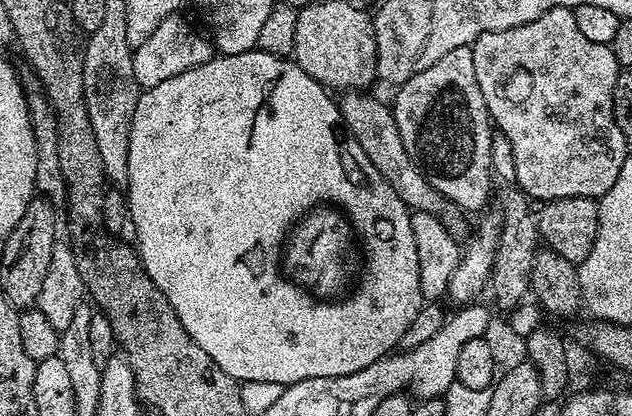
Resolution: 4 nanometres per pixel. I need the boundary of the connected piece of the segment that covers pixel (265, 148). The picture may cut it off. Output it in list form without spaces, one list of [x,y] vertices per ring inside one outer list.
[[[255,49],[235,55],[215,54],[214,58],[204,61],[204,65],[196,65],[196,69],[188,69],[188,73],[176,73],[176,77],[168,77],[168,81],[160,81],[160,85],[145,88],[138,96],[136,113],[132,117],[132,133],[128,145],[128,181],[124,190],[128,204],[128,219],[132,224],[132,231],[134,227],[135,237],[138,238],[136,250],[138,258],[142,261],[142,270],[162,290],[164,297],[168,297],[168,305],[176,309],[176,317],[180,325],[188,329],[192,341],[196,341],[196,345],[200,345],[200,349],[204,349],[204,353],[208,353],[208,357],[212,357],[212,361],[216,361],[216,365],[220,365],[220,369],[224,369],[224,373],[238,380],[239,384],[248,381],[276,381],[289,385],[312,377],[340,377],[348,373],[356,373],[372,365],[377,359],[391,354],[397,348],[398,342],[394,339],[394,331],[408,329],[408,325],[412,325],[412,317],[416,317],[424,302],[420,293],[416,237],[412,237],[410,224],[412,212],[404,205],[404,201],[400,201],[396,189],[392,189],[392,185],[388,185],[388,181],[380,177],[380,169],[376,169],[376,165],[368,161],[368,153],[364,153],[364,149],[360,149],[358,142],[347,132],[342,122],[342,115],[338,112],[335,96],[330,95],[333,94],[312,77],[308,77],[308,73],[304,73],[304,69],[300,69],[300,65],[295,63],[293,58],[281,59],[272,53]]]

